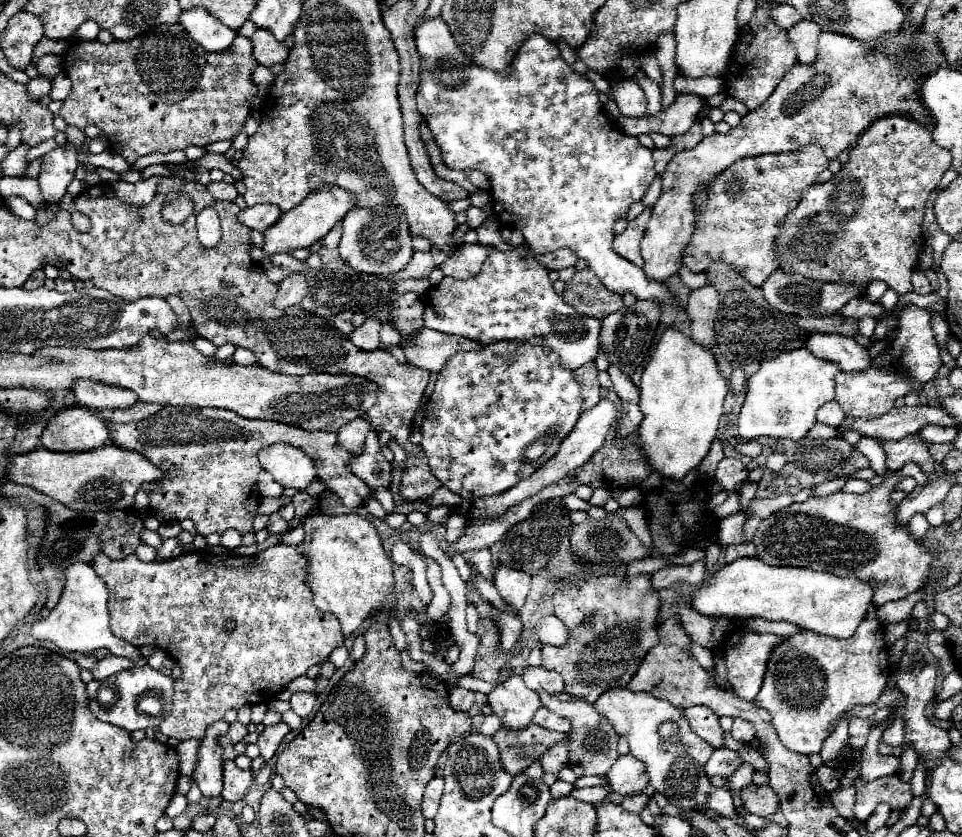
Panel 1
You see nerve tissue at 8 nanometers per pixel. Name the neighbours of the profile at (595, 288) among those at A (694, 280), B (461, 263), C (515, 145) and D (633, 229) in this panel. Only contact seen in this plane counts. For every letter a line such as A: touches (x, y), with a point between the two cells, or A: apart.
A: apart
B: apart
C: touches (603, 283)
D: apart

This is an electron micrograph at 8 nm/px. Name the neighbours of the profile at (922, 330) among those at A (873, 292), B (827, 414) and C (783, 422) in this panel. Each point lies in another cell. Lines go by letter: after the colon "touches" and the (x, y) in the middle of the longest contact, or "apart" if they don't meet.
A: apart
B: touches (841, 408)
C: touches (834, 384)

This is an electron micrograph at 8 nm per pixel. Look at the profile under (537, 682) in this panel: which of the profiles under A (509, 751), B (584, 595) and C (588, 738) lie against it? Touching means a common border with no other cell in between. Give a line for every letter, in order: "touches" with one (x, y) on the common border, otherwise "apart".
A: apart
B: touches (556, 672)
C: touches (550, 692)

